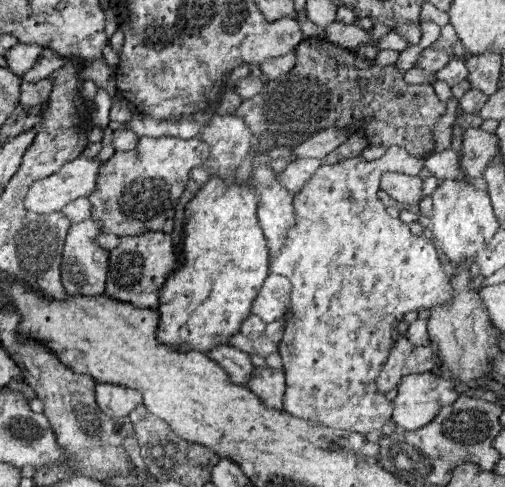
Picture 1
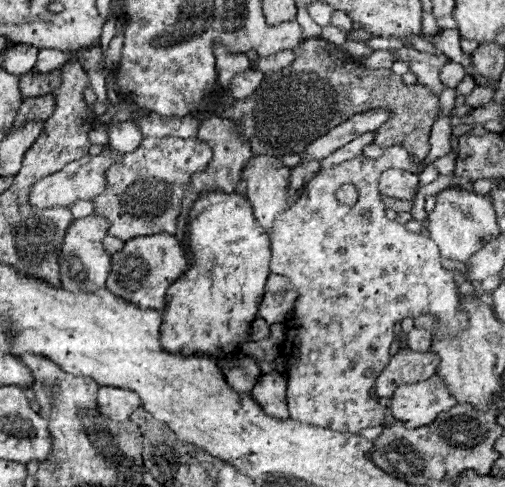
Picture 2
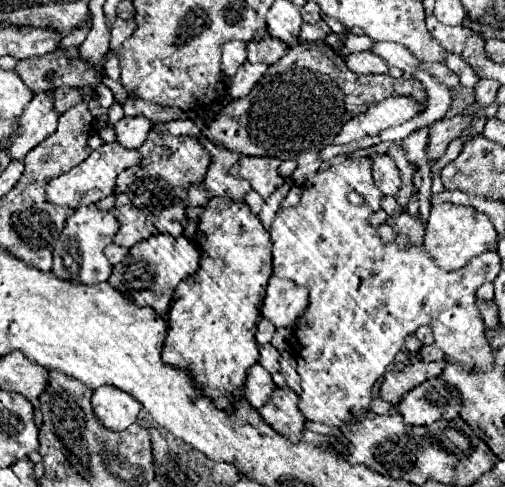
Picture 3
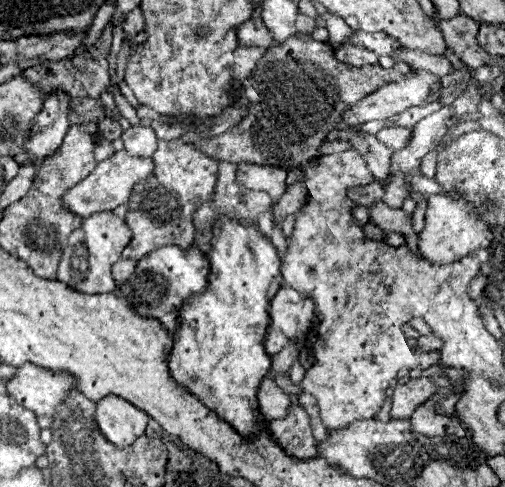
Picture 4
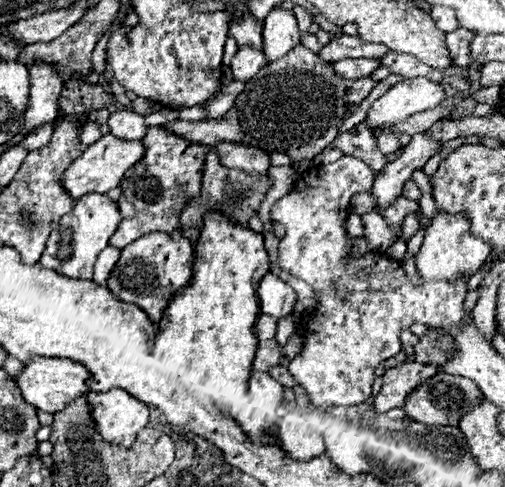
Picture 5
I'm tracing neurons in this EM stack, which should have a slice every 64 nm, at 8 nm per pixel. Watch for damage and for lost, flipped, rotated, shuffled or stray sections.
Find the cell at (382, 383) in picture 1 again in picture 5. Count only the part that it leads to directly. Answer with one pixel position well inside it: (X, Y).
(397, 384)

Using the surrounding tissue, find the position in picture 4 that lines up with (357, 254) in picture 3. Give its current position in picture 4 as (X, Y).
(350, 243)

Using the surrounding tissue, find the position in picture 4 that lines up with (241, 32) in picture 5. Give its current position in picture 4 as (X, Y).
(241, 24)

